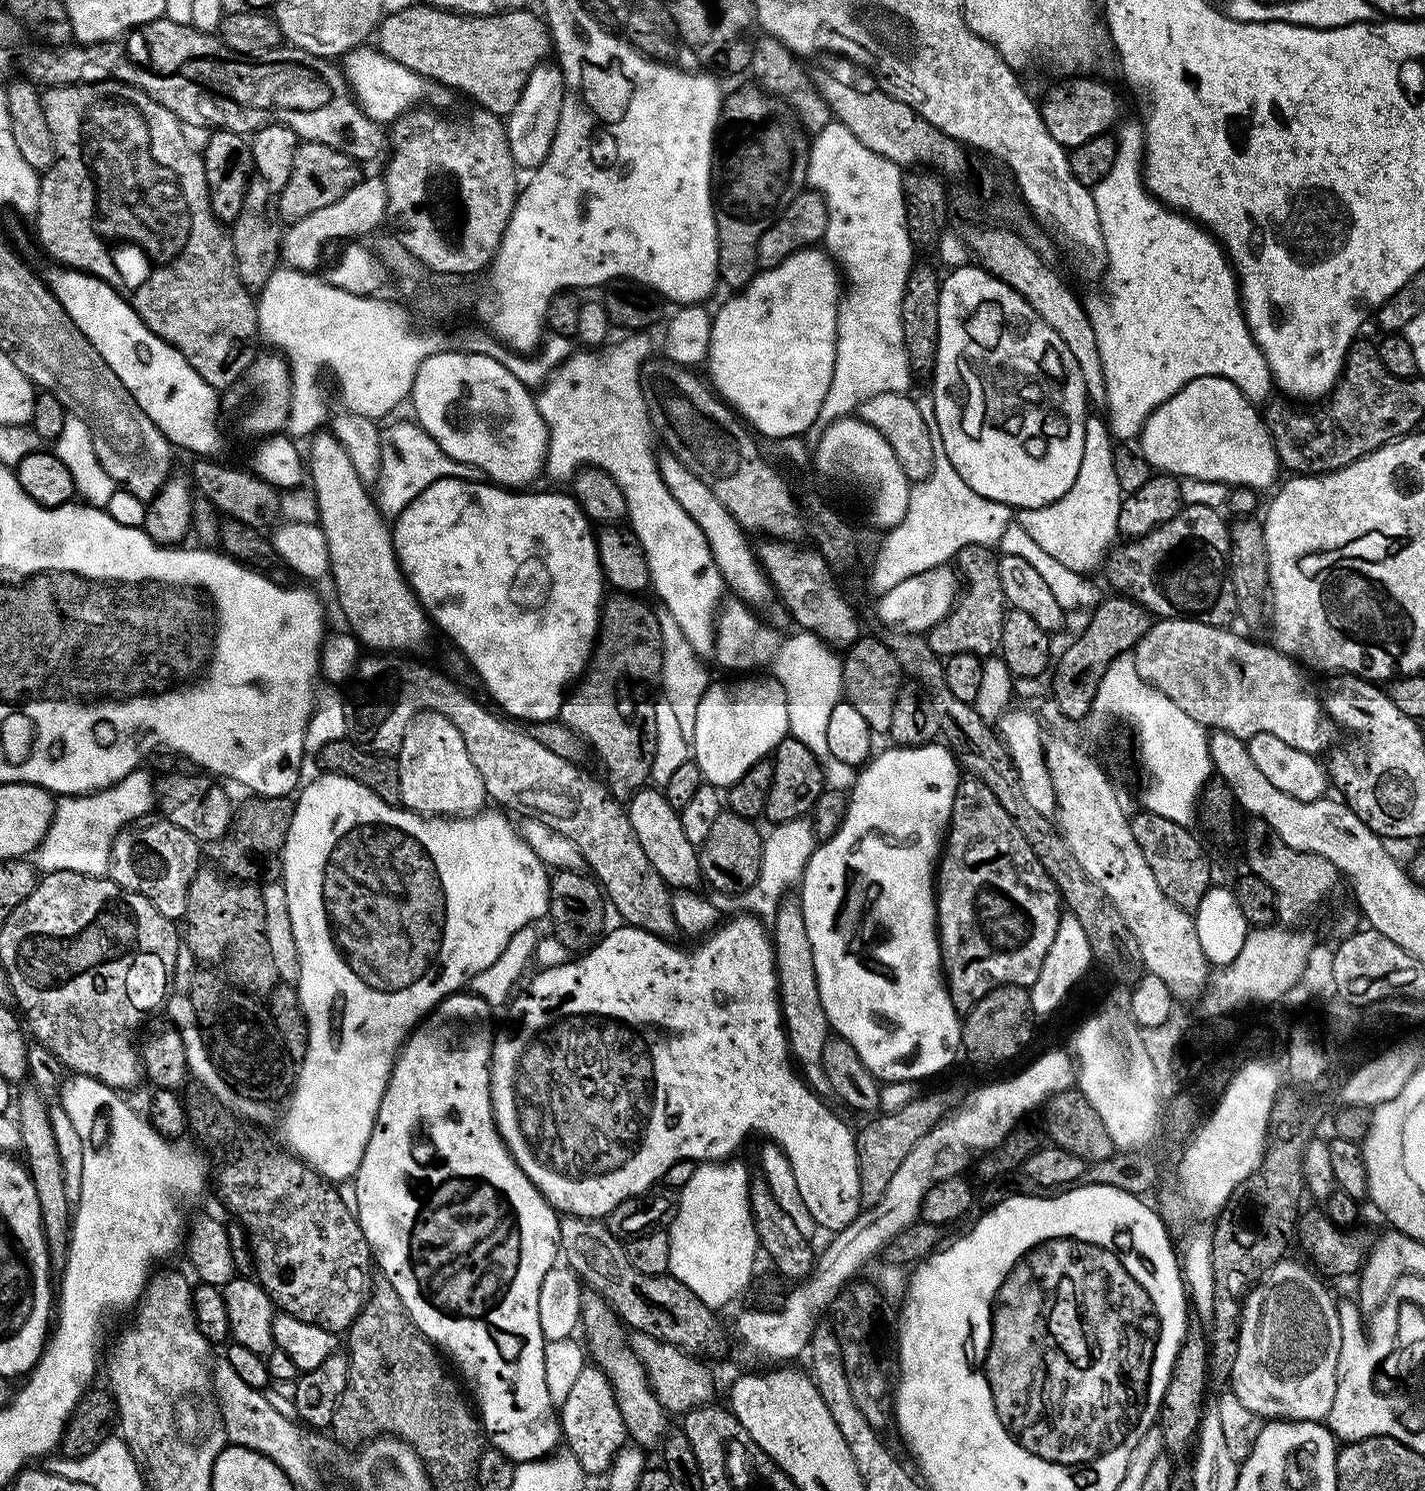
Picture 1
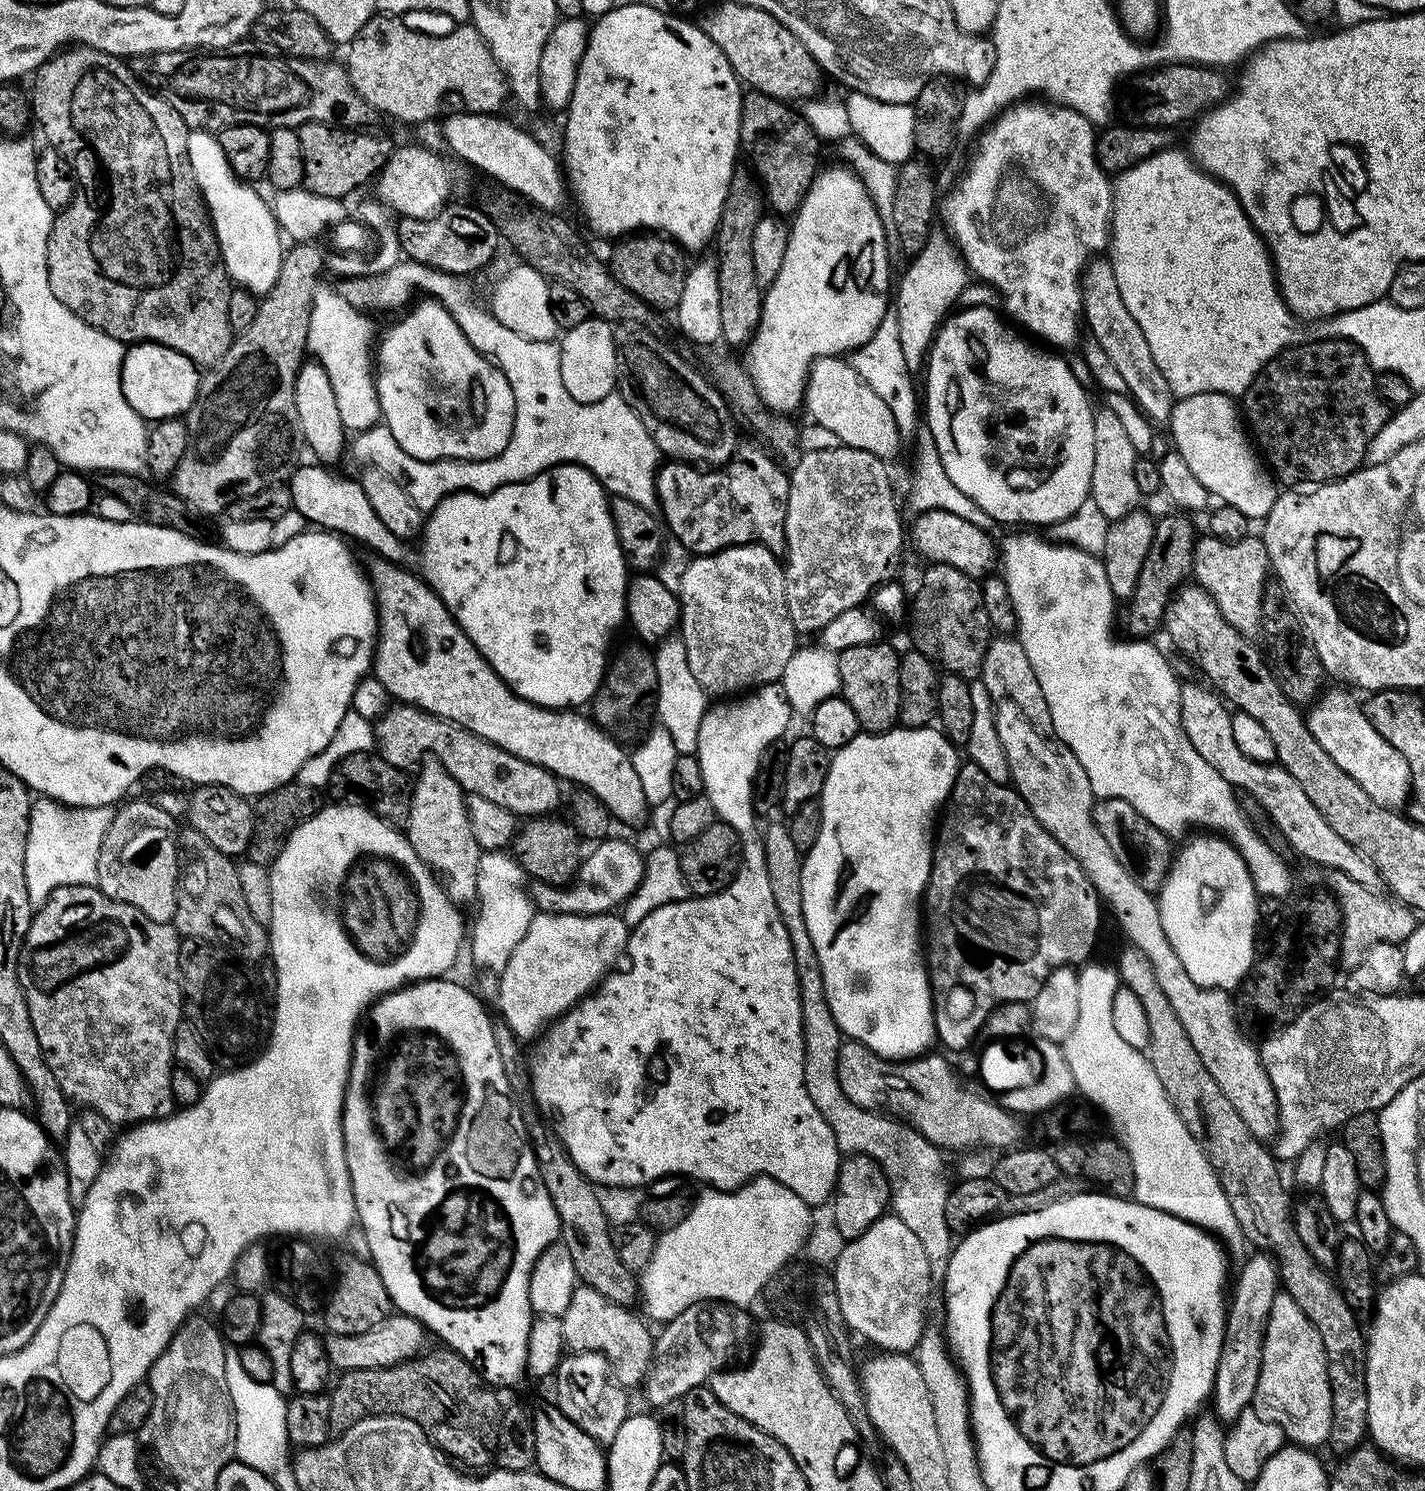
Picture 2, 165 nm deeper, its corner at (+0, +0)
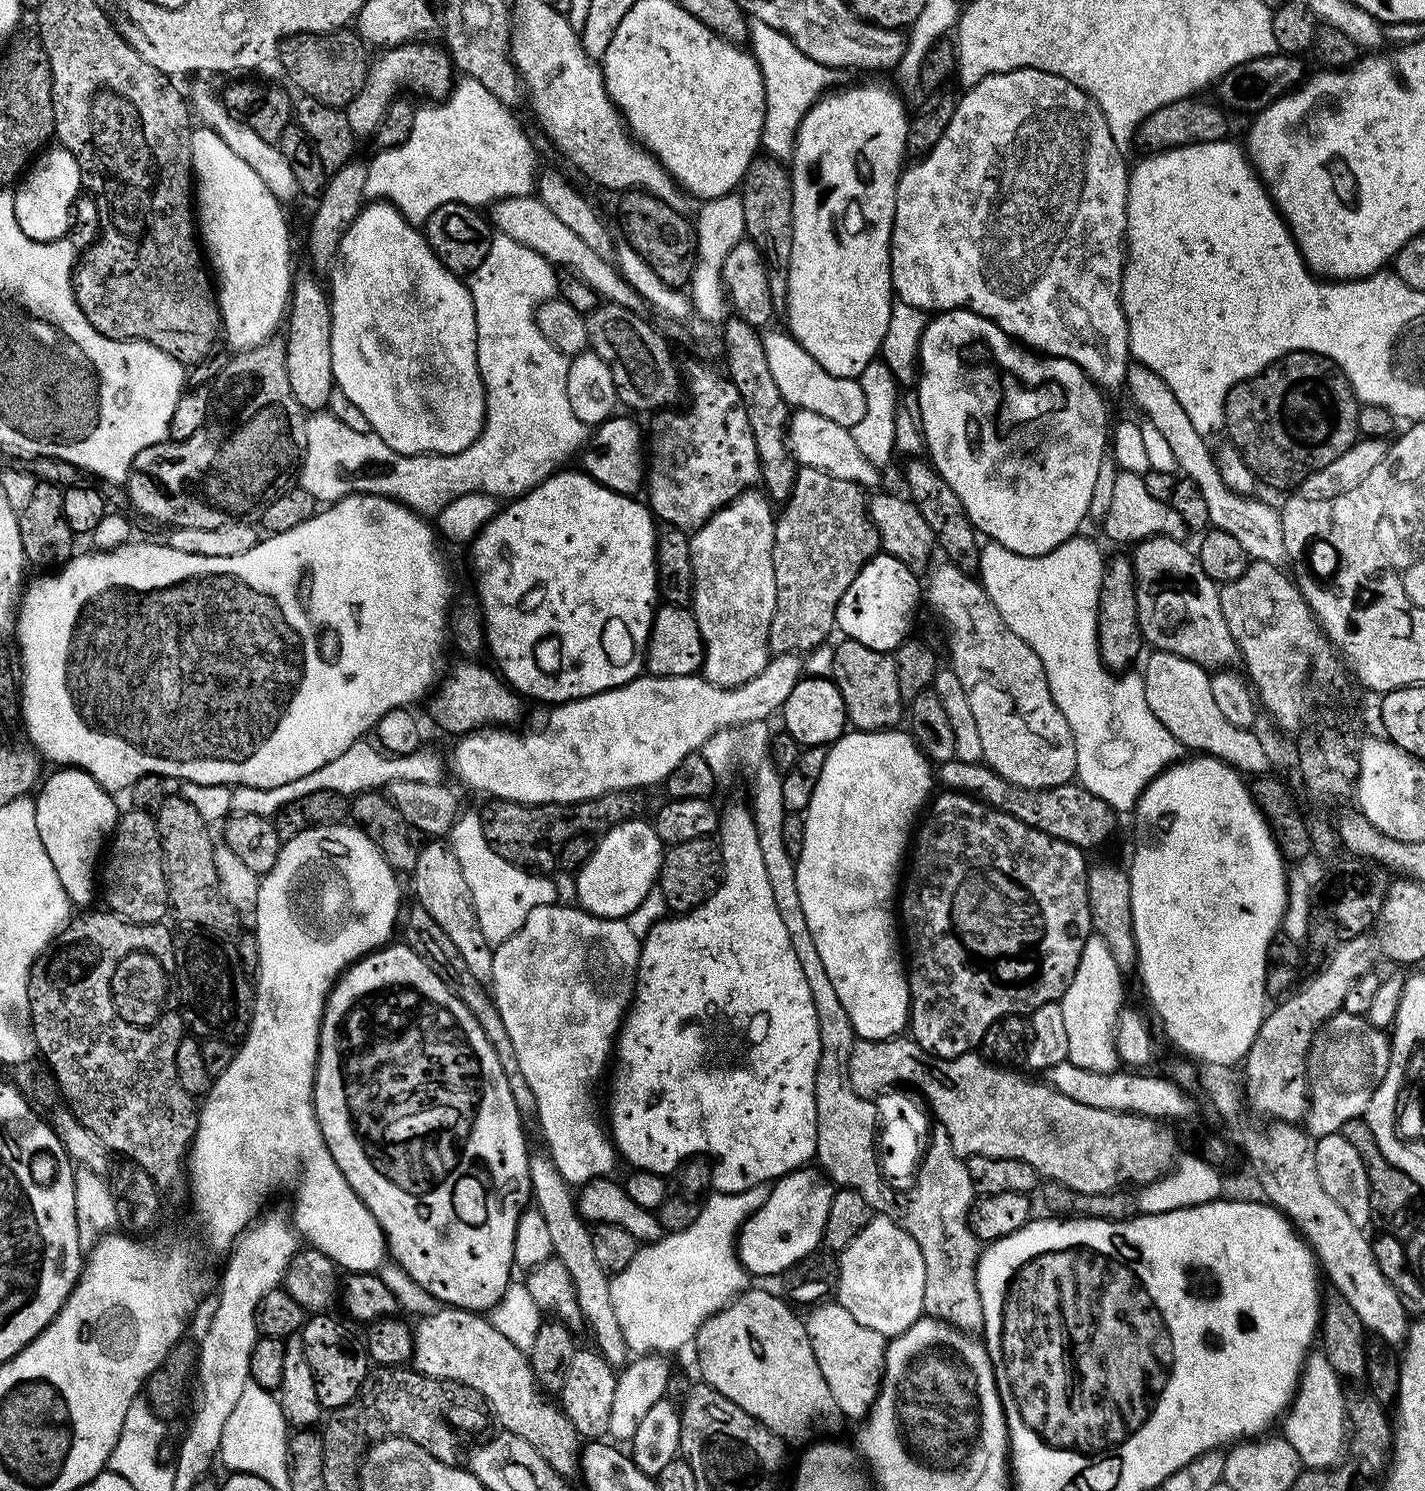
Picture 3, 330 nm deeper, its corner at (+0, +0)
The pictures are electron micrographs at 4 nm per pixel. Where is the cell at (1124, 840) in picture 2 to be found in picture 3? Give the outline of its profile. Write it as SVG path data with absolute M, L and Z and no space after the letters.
M957 759L947 760L946 763L939 765L938 780L939 783L940 780L944 783L945 789L965 792L967 796L973 796L975 800L997 808L999 812L1018 818L1018 822L1026 822L1026 826L1042 830L1042 834L1050 834L1050 838L1070 842L1085 850L1091 850L1095 844L1102 843L1111 834L1118 820L1108 803L1090 794L1090 790L1086 790L1078 782L1053 788L1027 788L1002 778L983 762L971 764Z

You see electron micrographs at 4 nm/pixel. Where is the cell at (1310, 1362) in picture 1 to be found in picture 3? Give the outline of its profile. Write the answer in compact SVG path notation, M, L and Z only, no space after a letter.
M1313 1351L1304 1361L1296 1395L1282 1417L1282 1436L1290 1442L1290 1446L1294 1446L1294 1450L1298 1450L1298 1458L1305 1469L1331 1468L1341 1463L1343 1456L1340 1455L1345 1455L1350 1425L1346 1395L1340 1389L1340 1384L1342 1385L1342 1377L1336 1373L1334 1366L1330 1366L1323 1351Z

